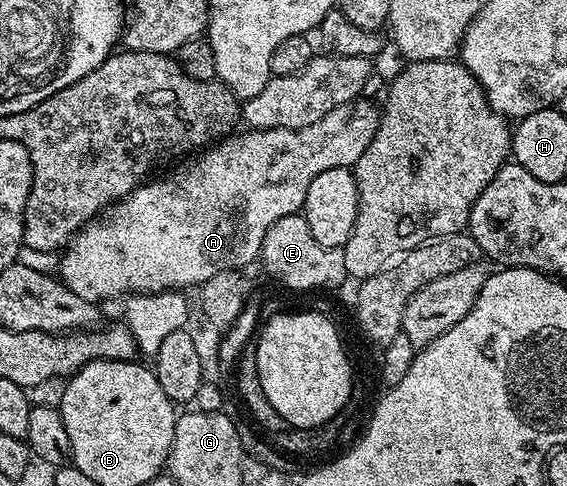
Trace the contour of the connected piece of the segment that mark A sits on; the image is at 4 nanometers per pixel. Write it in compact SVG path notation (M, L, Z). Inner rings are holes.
M371 100L346 102L337 108L333 108L333 112L321 116L321 120L317 120L317 124L306 126L300 130L290 130L289 128L273 128L272 130L248 129L246 131L247 134L235 132L230 136L224 137L222 140L216 141L214 144L206 147L202 152L191 156L196 156L196 158L188 157L186 161L179 164L184 164L184 166L177 167L175 174L169 175L168 178L159 178L156 182L148 181L146 184L138 186L132 194L128 194L125 198L118 199L116 206L106 216L88 222L87 225L75 235L73 241L66 247L65 253L60 257L57 271L58 277L70 290L77 292L77 296L81 296L83 300L103 304L106 298L117 298L117 300L119 300L124 296L133 294L182 291L185 288L183 286L198 288L202 286L204 282L208 282L213 276L217 276L222 270L230 270L235 267L247 268L247 265L249 265L254 258L256 261L256 259L260 257L263 249L263 241L265 240L265 232L269 232L269 228L273 228L273 224L277 224L277 220L281 220L281 216L298 214L302 211L303 205L305 204L305 196L309 192L309 184L313 184L313 176L317 176L321 172L329 172L329 168L337 168L338 166L351 168L354 167L357 160L361 160L365 148L369 148L369 144L373 140L373 136L379 127L381 110L378 105L375 105L376 103Z

